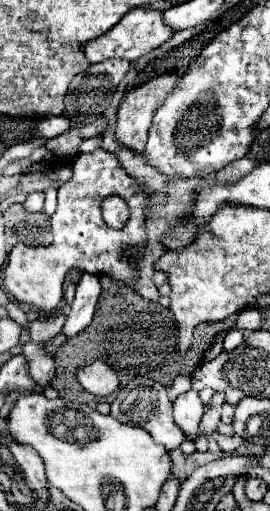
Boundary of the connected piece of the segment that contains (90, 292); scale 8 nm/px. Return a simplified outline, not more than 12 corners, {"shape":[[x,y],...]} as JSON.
{"shape":[[85,273],[77,285],[63,337],[79,335],[91,323],[99,277]]}

